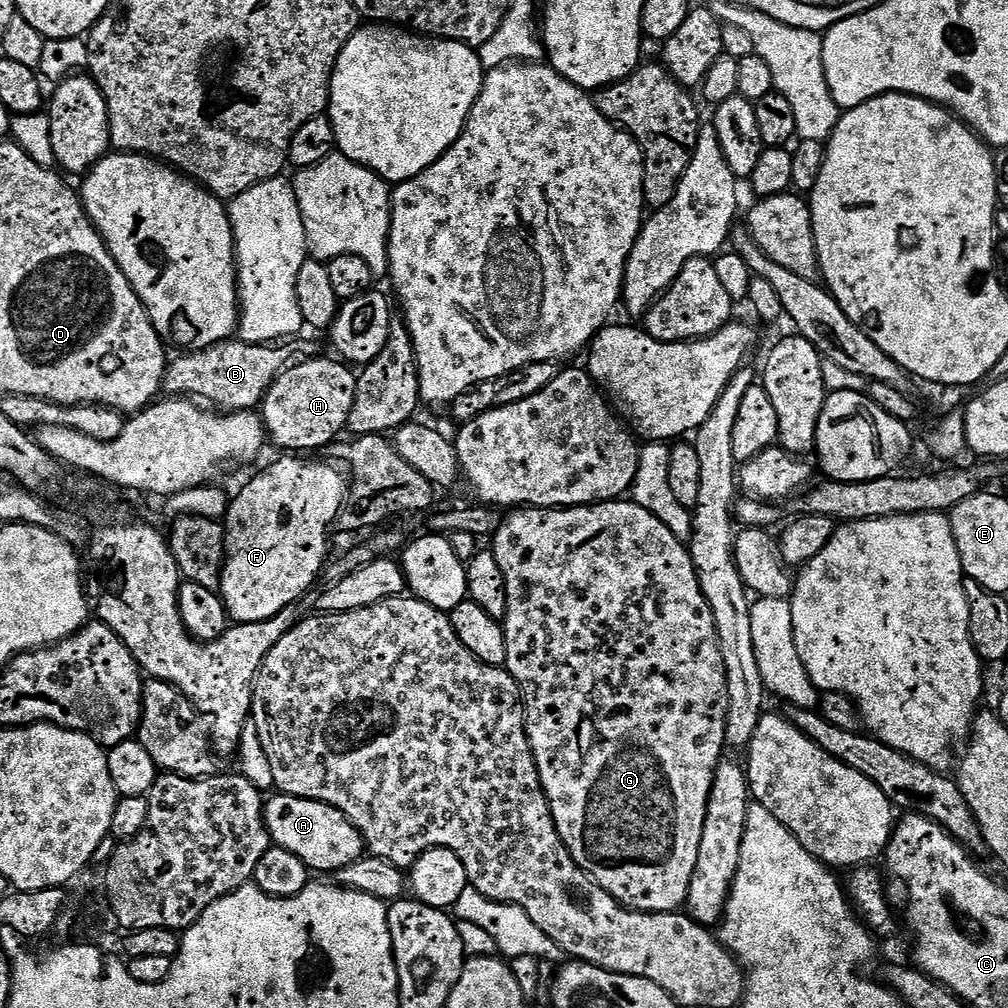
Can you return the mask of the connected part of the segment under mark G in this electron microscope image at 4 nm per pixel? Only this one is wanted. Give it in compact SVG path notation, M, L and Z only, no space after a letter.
M617 498L594 504L582 504L579 508L530 508L517 507L509 516L505 515L500 521L498 530L490 538L490 550L494 558L498 558L498 566L502 569L502 578L506 578L506 614L503 618L504 637L506 638L506 670L516 679L520 687L520 695L526 713L526 727L528 729L528 744L532 748L532 756L536 759L536 769L540 775L540 785L548 799L552 817L556 823L558 834L574 858L576 865L584 872L592 875L592 880L606 894L610 894L619 904L631 908L633 912L675 912L683 909L688 903L690 882L694 878L694 866L698 866L698 846L702 846L702 826L706 822L708 813L708 799L714 782L716 768L726 752L724 731L726 730L726 714L728 713L728 683L726 670L722 666L722 650L718 646L718 634L714 626L714 614L710 614L710 606L698 586L696 571L692 565L692 556L689 554L685 541L679 540L666 525L658 522L650 510L638 506L631 499Z

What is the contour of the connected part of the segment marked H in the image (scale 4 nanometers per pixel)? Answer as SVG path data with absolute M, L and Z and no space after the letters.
M304 358L301 364L293 363L281 372L279 378L270 386L262 401L262 419L267 439L272 440L280 450L291 450L296 454L304 454L307 448L324 448L337 439L336 436L348 427L350 410L354 406L357 373L347 363L339 359L320 360L321 358Z

